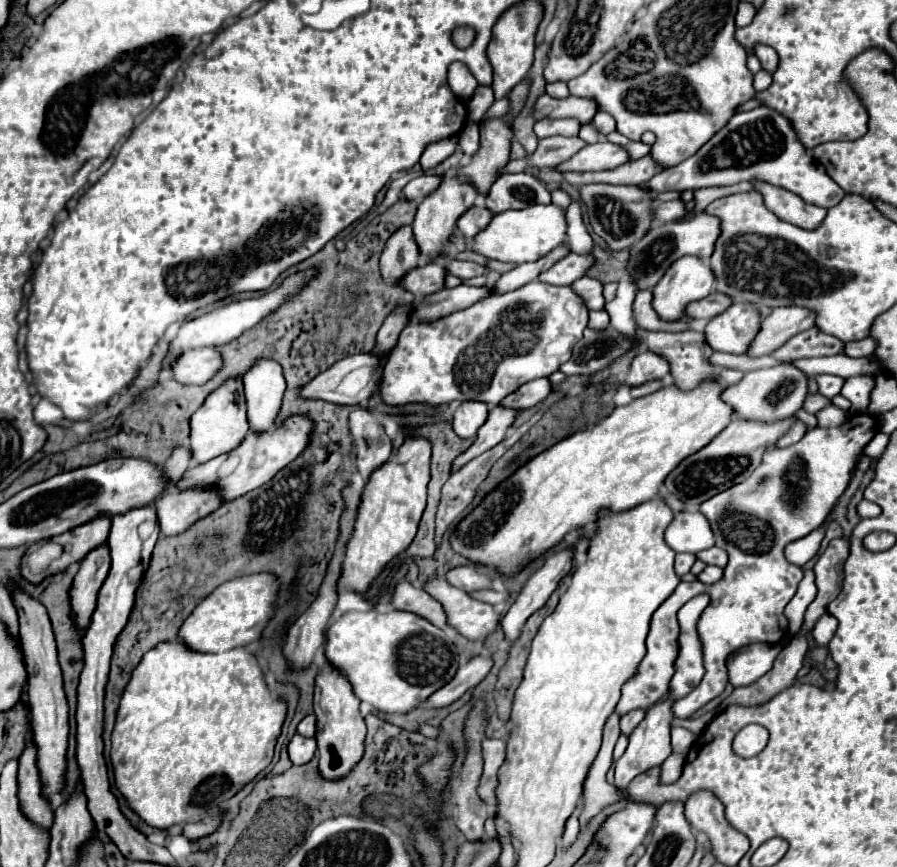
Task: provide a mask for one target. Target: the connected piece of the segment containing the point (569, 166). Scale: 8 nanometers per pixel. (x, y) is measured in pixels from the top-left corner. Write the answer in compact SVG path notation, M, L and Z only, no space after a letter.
M598 141L594 145L584 147L568 159L566 163L560 163L556 169L562 171L604 171L604 169L616 169L624 163L630 161L630 155L624 147L608 143L608 141Z

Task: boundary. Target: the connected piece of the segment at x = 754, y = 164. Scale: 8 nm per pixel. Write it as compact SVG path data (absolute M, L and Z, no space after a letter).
M756 107L746 113L736 113L722 131L718 131L696 155L682 161L678 167L670 167L662 171L654 181L646 183L654 187L654 191L686 191L700 187L718 187L718 185L734 185L740 181L762 179L774 185L780 185L796 195L800 195L806 203L818 207L834 207L846 193L838 183L816 165L814 157L804 151L798 141L790 121L768 107Z

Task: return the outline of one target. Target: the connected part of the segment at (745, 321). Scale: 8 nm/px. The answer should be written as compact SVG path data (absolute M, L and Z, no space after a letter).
M732 303L724 313L710 319L704 327L706 341L714 351L746 353L748 345L758 333L760 315L750 303Z

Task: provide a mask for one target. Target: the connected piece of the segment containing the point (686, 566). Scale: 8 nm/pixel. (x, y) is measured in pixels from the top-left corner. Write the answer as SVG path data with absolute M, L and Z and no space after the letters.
M686 553L676 555L676 575L678 575L678 577L684 577L686 573L690 573L694 561L696 561L694 555L686 555Z

